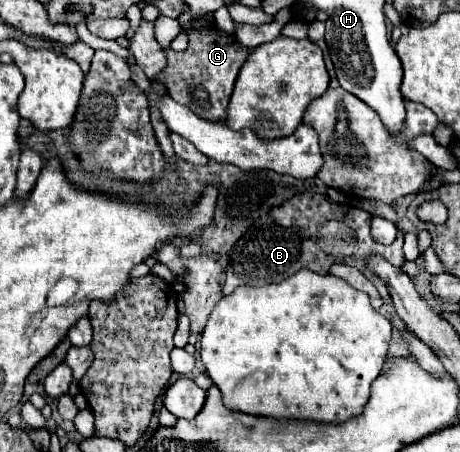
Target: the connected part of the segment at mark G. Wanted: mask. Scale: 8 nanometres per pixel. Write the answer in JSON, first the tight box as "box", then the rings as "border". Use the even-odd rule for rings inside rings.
{"box":[156,21,250,121],"border":[[[198,21],[194,29],[188,29],[188,39],[188,49],[182,53],[164,49],[168,65],[156,75],[156,79],[162,81],[168,95],[172,95],[172,99],[176,99],[178,103],[192,107],[192,111],[204,115],[204,119],[224,121],[224,111],[232,95],[236,75],[250,49],[234,39],[234,35],[228,35],[218,27],[210,27],[206,21]]]}

